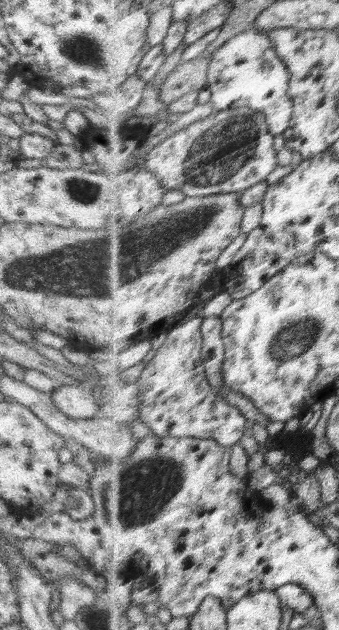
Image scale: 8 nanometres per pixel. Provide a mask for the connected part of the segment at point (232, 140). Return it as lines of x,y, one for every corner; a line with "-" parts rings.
251,107
214,110
209,117
182,127
155,146
148,158
146,170
155,172
167,190
182,191
190,198
210,197
217,194
242,193
266,182
267,178
281,167
279,154
279,150
275,148
275,129
271,126
268,113

